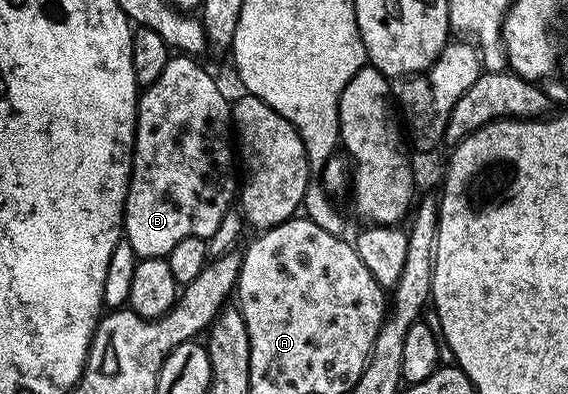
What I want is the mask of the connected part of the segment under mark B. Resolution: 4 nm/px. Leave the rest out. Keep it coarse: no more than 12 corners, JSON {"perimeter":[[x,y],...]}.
{"perimeter":[[191,55],[137,97],[136,258],[214,235],[236,200],[229,98]]}

